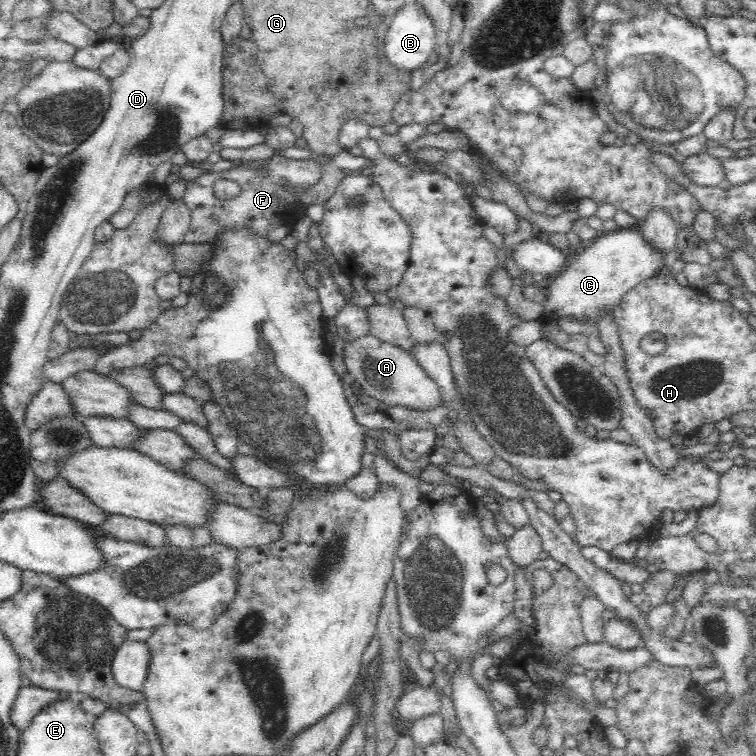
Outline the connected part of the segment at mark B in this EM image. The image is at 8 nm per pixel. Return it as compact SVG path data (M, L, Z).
M404 6L398 14L390 20L384 40L384 55L390 66L400 74L412 74L422 66L426 66L430 54L437 50L435 42L435 28L431 16L424 13L419 6Z

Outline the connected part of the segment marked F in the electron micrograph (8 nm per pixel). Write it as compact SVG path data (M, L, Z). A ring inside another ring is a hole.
M278 154L264 160L265 170L257 171L254 167L240 164L222 172L209 171L194 180L187 181L186 192L182 200L190 208L190 230L184 235L186 243L210 243L216 234L220 234L222 226L236 226L246 223L256 234L267 236L269 229L282 220L293 225L301 216L302 208L296 201L294 193L287 187L303 186L308 188L320 180L320 165L312 159L293 160ZM218 179L234 180L240 186L239 193L226 200L214 195L214 182Z

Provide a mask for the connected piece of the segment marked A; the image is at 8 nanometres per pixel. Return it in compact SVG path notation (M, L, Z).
M369 332L360 337L344 341L343 360L347 371L360 383L360 386L372 398L388 405L406 408L434 407L442 403L436 383L425 373L419 361L399 346L382 342Z

